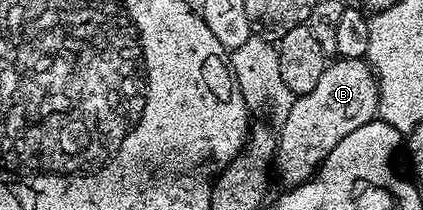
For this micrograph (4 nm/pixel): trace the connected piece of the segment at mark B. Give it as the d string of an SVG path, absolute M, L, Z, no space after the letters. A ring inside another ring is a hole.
M336 59L325 64L318 87L295 98L289 113L278 129L278 165L288 187L309 181L320 164L362 123L377 120L380 108L380 87L371 65L364 59Z

